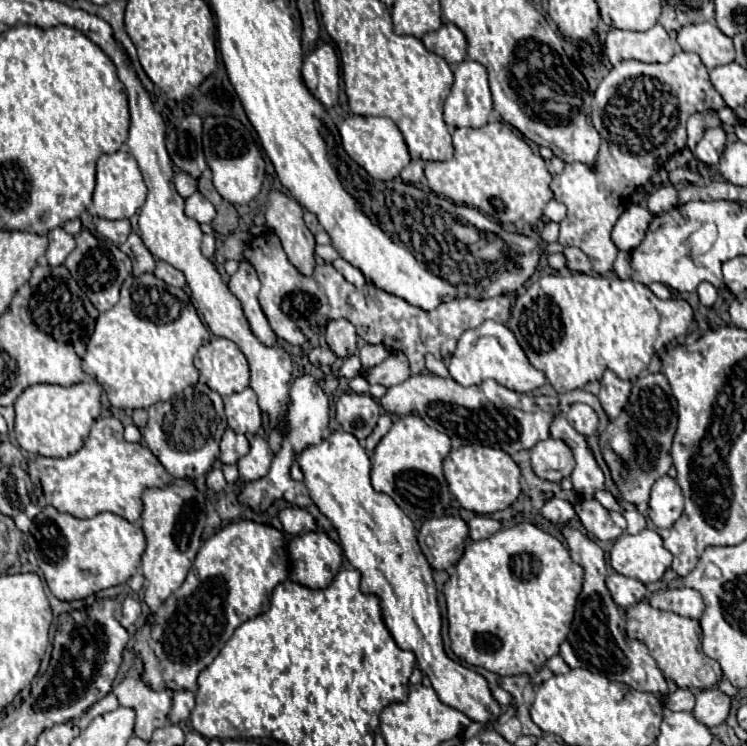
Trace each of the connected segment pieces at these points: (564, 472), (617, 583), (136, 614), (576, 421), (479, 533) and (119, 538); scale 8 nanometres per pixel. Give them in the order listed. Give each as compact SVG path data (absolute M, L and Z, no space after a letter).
M555 438L541 440L529 452L531 452L533 472L543 480L561 482L563 478L571 476L575 468L573 452L561 440Z
M611 574L607 576L605 580L613 600L617 606L633 606L637 604L639 600L643 600L647 596L647 588L641 580L635 580L635 578L627 578L627 576L621 576L621 574Z
M125 598L123 600L123 618L121 618L121 624L125 628L133 628L133 626L137 626L141 622L141 618L143 618L143 608L141 608L139 600Z
M573 404L569 408L569 412L565 414L567 422L583 436L593 436L597 432L597 414L593 412L591 406L585 406L585 404Z
M475 516L469 522L469 528L471 528L469 540L483 540L483 538L489 538L491 534L495 534L497 530L501 530L501 522L487 518L487 516Z
M45 506L33 518L31 536L37 542L39 568L49 590L59 600L87 598L99 590L127 582L141 566L145 552L143 530L113 512L101 512L95 518L81 520L53 506Z

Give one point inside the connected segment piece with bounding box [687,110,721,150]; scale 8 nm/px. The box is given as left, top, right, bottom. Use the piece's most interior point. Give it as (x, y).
(696, 125)

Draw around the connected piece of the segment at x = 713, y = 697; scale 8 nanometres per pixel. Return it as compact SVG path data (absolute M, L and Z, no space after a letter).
M713 686L709 690L699 692L699 700L695 700L695 708L691 714L707 728L713 728L727 720L729 710L731 710L731 698L719 692L717 686Z

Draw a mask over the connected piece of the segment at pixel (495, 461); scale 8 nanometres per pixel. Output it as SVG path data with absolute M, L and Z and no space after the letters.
M463 446L459 450L451 450L447 458L443 460L443 472L449 484L449 492L457 498L457 502L465 510L473 510L479 514L491 514L497 510L505 510L521 494L519 466L511 460L507 452L497 450L497 448Z

